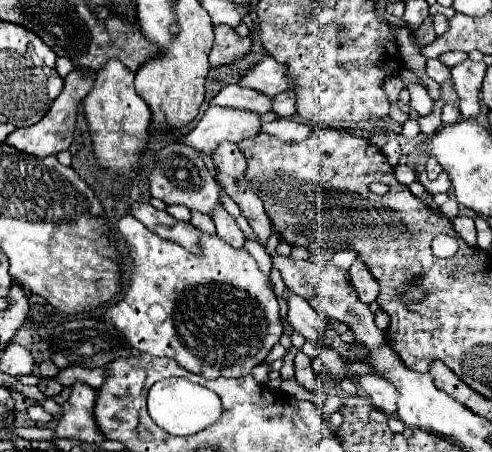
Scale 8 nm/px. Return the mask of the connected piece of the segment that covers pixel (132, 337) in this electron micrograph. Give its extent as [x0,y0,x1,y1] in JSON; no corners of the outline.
[101,215,283,379]

